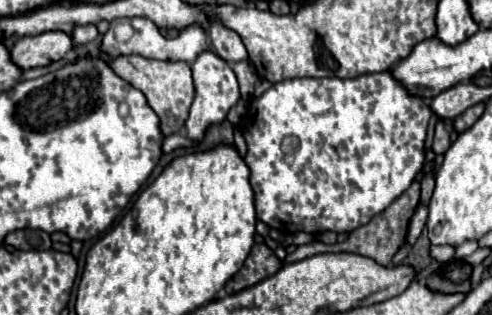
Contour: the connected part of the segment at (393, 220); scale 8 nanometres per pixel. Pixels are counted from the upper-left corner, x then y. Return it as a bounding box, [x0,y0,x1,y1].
[292,181,420,267]

